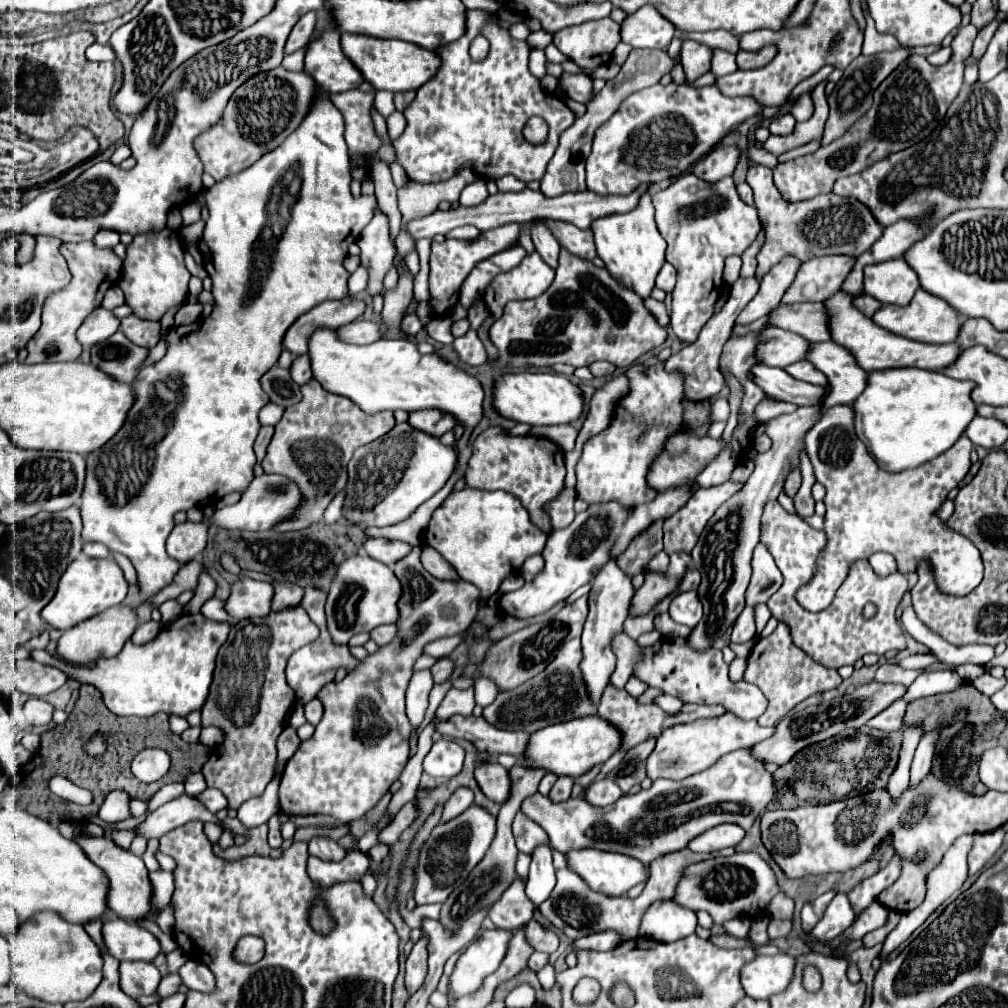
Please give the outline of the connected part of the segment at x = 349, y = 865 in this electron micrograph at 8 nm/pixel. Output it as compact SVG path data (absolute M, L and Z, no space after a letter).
M350 850L348 856L340 862L326 862L316 856L308 858L306 872L318 890L326 890L334 882L360 882L368 872L370 858L360 850Z

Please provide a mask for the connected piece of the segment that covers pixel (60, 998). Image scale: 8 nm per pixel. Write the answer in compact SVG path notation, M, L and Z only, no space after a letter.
M38 912L28 922L24 922L14 936L8 936L10 944L10 960L12 960L12 982L32 998L66 1004L66 1002L82 1002L86 1000L102 980L102 954L94 940L86 934L80 924L70 924L54 912Z

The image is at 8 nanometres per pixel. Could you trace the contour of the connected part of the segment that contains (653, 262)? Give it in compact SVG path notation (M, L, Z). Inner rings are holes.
M644 194L638 206L626 214L614 214L610 218L598 218L592 226L594 244L598 258L602 258L606 270L628 290L636 292L642 300L650 296L658 270L664 266L664 250L666 240L660 236L654 222L654 206L650 194Z

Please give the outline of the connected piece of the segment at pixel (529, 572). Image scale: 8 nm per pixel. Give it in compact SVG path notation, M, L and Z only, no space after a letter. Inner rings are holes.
M538 554L538 556L530 556L524 564L522 564L522 568L520 568L520 574L522 574L522 578L526 580L526 582L530 582L538 572L540 572L540 568L542 568L542 564L544 564L544 558Z

